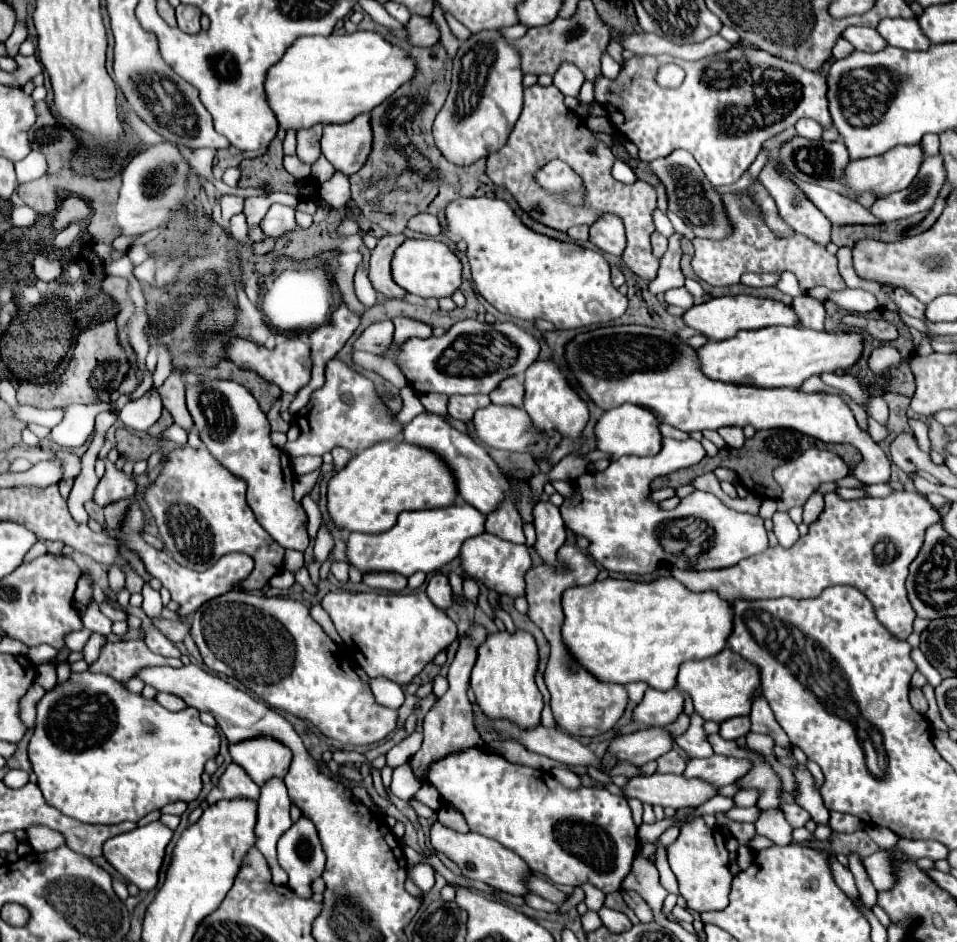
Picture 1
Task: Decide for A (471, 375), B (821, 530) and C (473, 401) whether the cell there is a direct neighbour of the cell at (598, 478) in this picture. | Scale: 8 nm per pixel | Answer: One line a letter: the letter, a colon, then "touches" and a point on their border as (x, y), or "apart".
A: apart
B: touches (719, 568)
C: apart

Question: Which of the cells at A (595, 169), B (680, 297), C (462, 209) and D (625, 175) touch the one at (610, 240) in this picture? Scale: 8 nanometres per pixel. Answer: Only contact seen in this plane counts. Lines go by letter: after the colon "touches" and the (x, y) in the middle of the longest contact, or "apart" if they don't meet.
A: touches (623, 228)
B: apart
C: touches (598, 250)
D: apart

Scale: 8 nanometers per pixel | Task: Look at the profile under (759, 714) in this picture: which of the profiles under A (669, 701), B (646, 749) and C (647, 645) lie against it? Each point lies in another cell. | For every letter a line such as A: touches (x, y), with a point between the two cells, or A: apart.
A: apart
B: apart
C: apart

